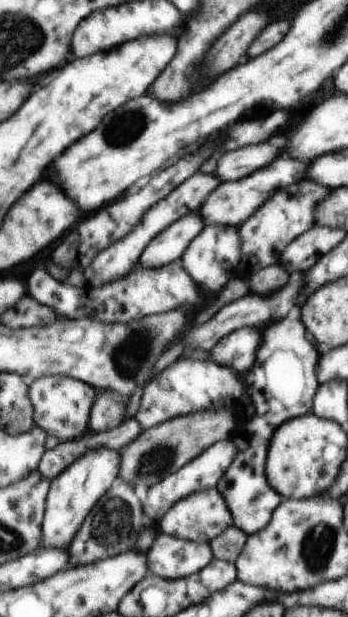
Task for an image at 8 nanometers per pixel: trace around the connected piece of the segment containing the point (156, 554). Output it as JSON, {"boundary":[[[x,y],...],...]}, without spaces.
{"boundary":[[[162,533],[154,537],[146,552],[148,574],[168,580],[193,575],[208,567],[211,561],[212,550],[207,543],[182,540]]]}

